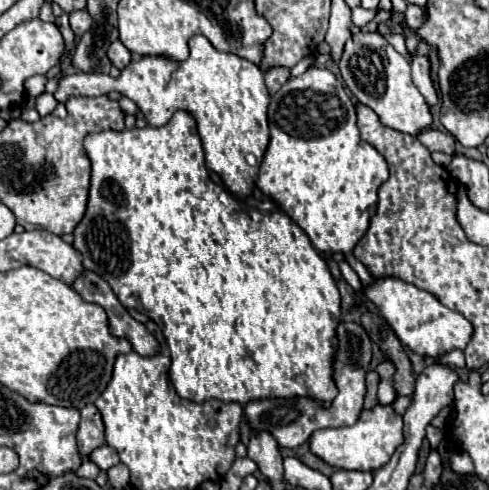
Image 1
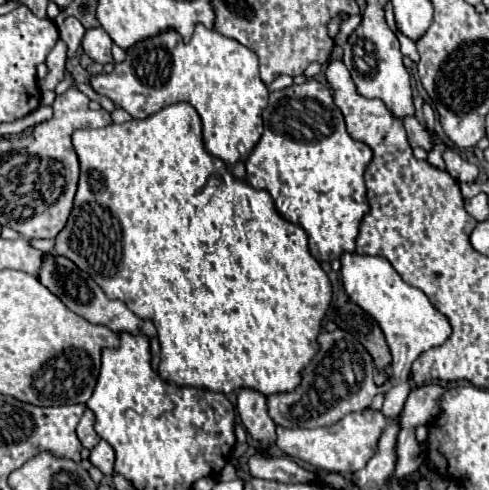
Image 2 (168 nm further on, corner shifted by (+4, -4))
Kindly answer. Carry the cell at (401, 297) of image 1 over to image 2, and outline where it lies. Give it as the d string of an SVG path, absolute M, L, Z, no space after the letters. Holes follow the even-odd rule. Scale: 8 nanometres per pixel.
M342 253L340 263L342 263L340 275L342 275L346 293L350 295L354 303L358 303L366 313L370 313L378 321L386 337L386 343L390 347L390 353L392 353L390 385L392 389L384 395L384 405L380 411L388 421L394 421L404 409L404 401L410 393L410 383L408 383L410 365L420 353L428 351L430 347L442 345L450 337L452 327L448 319L432 307L432 303L420 289L402 281L402 277L390 265L388 259L372 257L372 255L358 255L358 253Z

